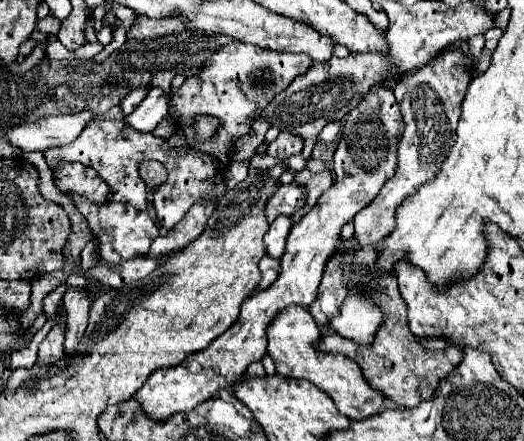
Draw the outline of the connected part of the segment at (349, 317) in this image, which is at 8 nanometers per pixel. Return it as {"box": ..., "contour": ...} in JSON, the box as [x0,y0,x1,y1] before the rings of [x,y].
{"box":[330,295,382,345],"contour":[[[350,295],[338,317],[330,319],[330,325],[344,337],[354,339],[360,345],[370,345],[374,331],[382,325],[382,311],[370,303],[368,297]]]}

